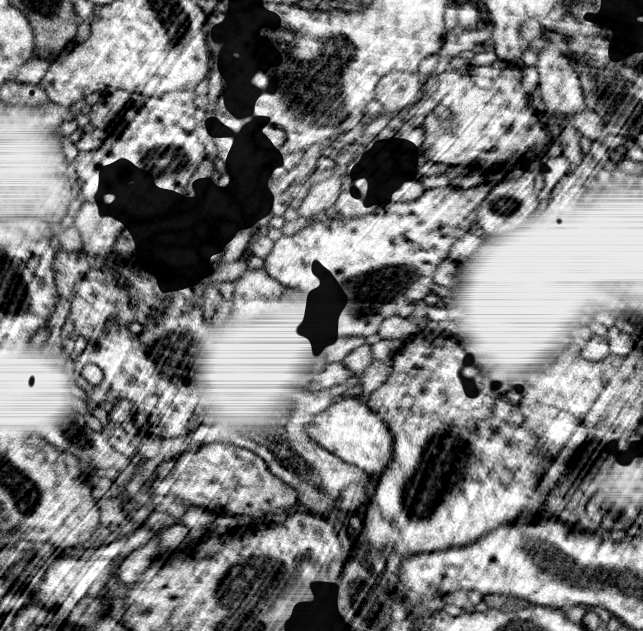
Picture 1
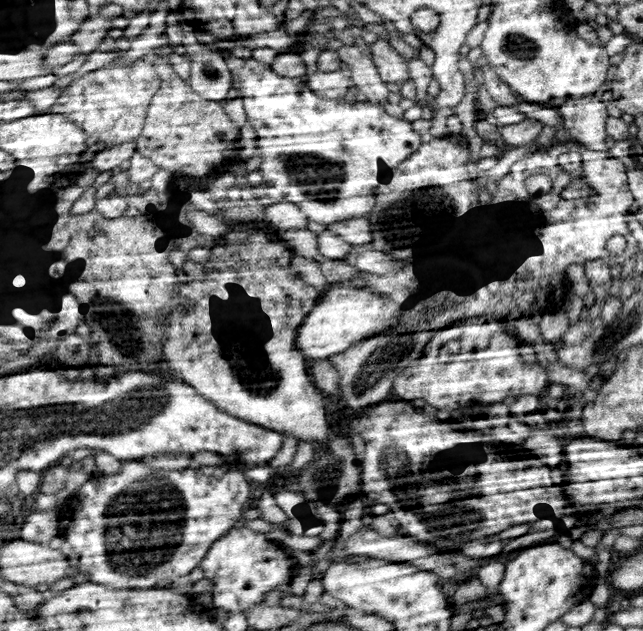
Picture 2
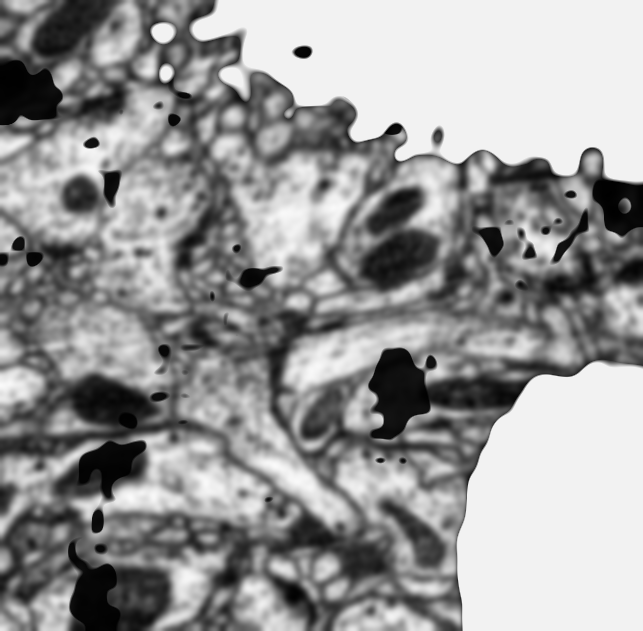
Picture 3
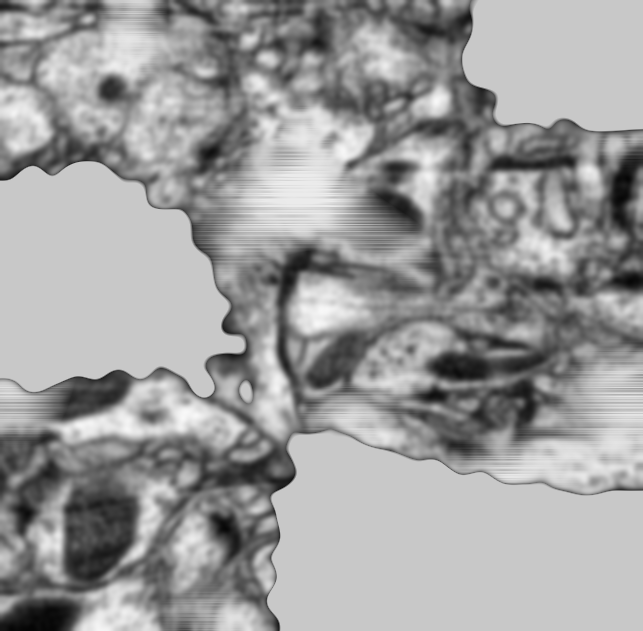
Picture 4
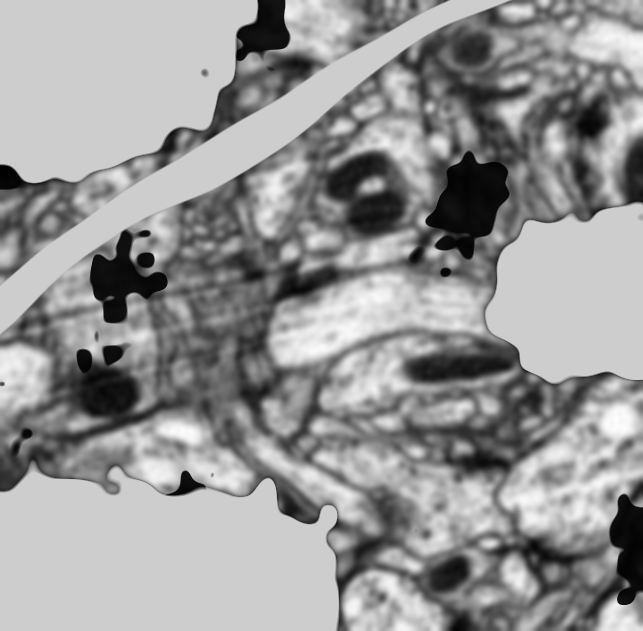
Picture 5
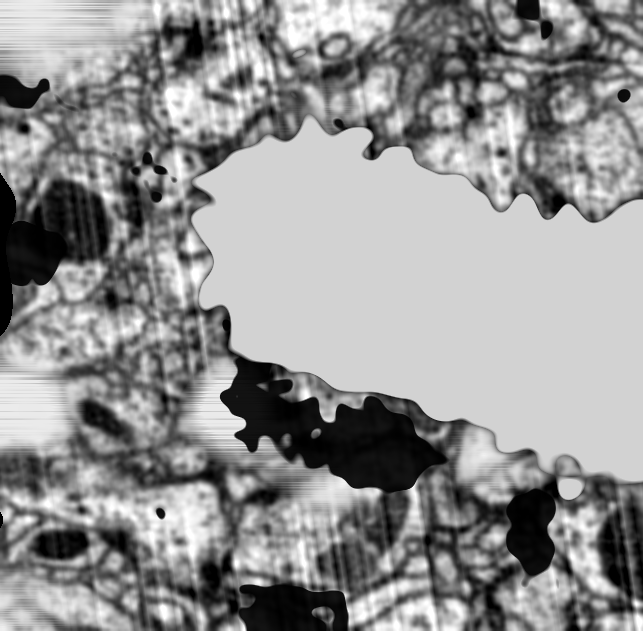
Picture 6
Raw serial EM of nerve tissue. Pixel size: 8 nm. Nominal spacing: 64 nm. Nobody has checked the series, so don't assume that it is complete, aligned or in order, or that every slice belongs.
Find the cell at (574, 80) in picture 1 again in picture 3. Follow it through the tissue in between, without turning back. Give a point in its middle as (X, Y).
(117, 42)

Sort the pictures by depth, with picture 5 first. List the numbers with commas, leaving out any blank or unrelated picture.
5, 3, 4, 6, 2, 1

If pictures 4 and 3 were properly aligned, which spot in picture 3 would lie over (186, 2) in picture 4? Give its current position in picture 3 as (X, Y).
(144, 78)

